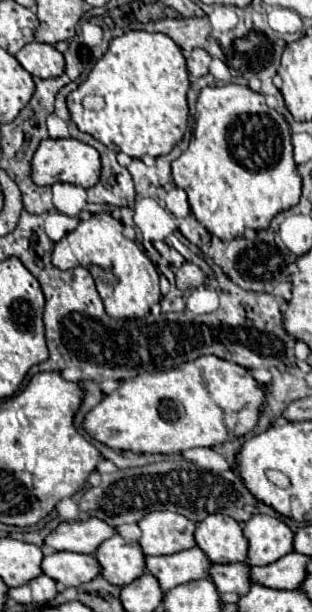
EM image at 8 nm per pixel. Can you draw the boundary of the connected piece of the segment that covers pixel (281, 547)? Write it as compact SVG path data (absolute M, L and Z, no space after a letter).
M253 516L245 526L245 536L249 540L247 562L253 566L267 566L293 552L293 532L275 516Z

